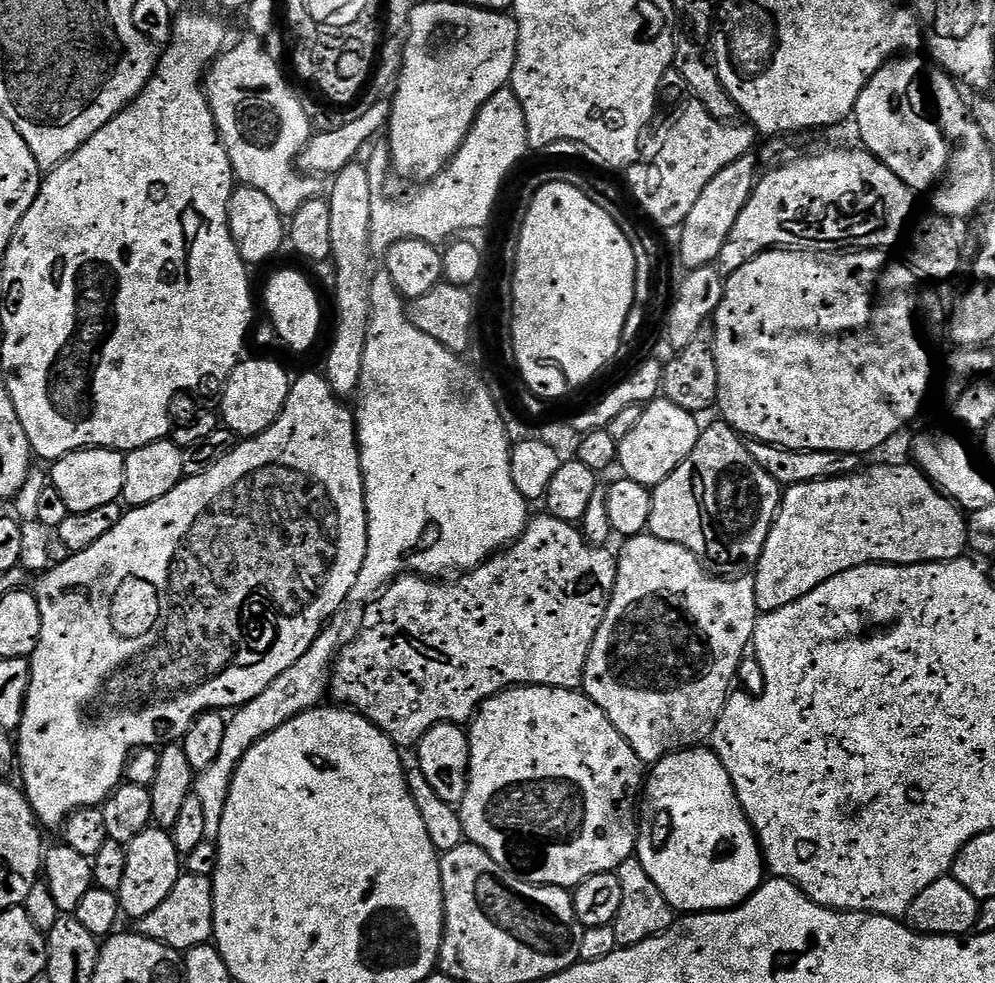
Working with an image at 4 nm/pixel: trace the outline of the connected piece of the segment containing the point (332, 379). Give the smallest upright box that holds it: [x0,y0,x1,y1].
[322,163,372,398]

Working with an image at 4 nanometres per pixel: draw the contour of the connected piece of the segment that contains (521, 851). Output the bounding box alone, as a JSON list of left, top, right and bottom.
[458,686,646,890]

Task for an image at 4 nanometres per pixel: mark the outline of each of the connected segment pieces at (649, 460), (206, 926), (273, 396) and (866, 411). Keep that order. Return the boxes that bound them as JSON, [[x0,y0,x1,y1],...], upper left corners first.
[[618,398,702,489],[138,874,214,954],[219,359,292,437],[714,248,945,454]]

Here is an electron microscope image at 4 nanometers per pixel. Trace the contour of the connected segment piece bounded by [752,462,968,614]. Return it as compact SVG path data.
M907 463L876 464L873 468L865 467L847 476L787 485L783 489L780 509L776 512L776 520L752 576L757 613L782 610L782 606L790 606L790 602L798 602L798 598L822 586L822 582L858 566L937 564L943 560L961 559L968 548L965 513L940 489L935 488L915 463Z

